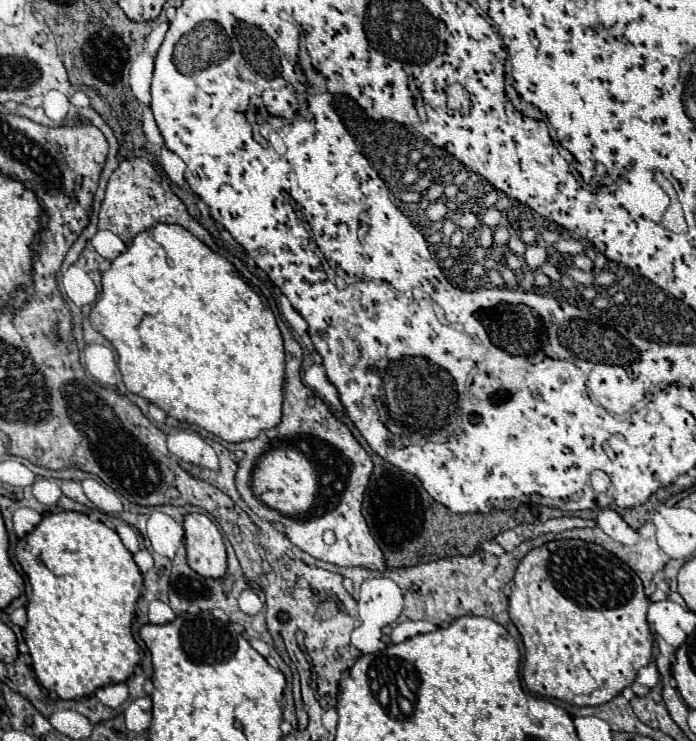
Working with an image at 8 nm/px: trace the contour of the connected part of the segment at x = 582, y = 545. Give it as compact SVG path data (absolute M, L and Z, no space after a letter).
M553 540L527 552L527 556L517 566L515 578L511 582L511 596L509 596L509 616L513 624L517 626L523 638L523 644L525 644L523 680L527 684L527 690L531 694L537 694L543 698L557 698L557 700L563 700L575 706L599 706L599 704L609 702L613 696L621 694L621 690L635 680L639 668L647 666L653 658L653 640L651 640L651 632L647 624L647 608L649 608L649 598L643 592L643 584L639 576L625 562L621 562L617 556L613 556L599 544L589 544L583 540Z

